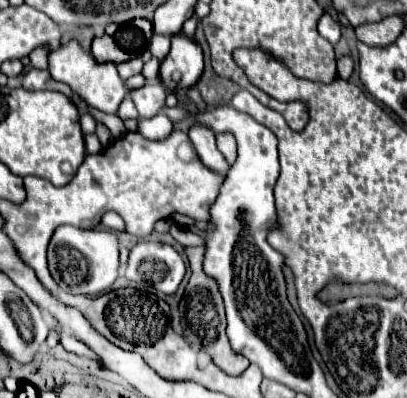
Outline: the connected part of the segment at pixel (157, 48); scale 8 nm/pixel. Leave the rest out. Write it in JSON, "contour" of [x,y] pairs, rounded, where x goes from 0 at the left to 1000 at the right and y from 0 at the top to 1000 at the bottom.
{"contour":[[[378,88],[369,101],[369,128],[373,138],[386,143],[393,156],[418,128],[420,103],[418,93],[400,88]]]}

